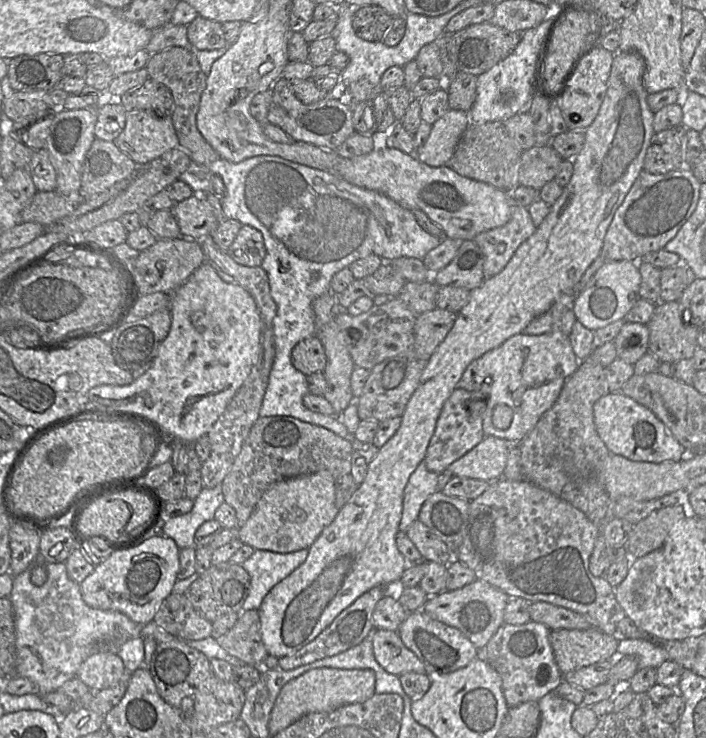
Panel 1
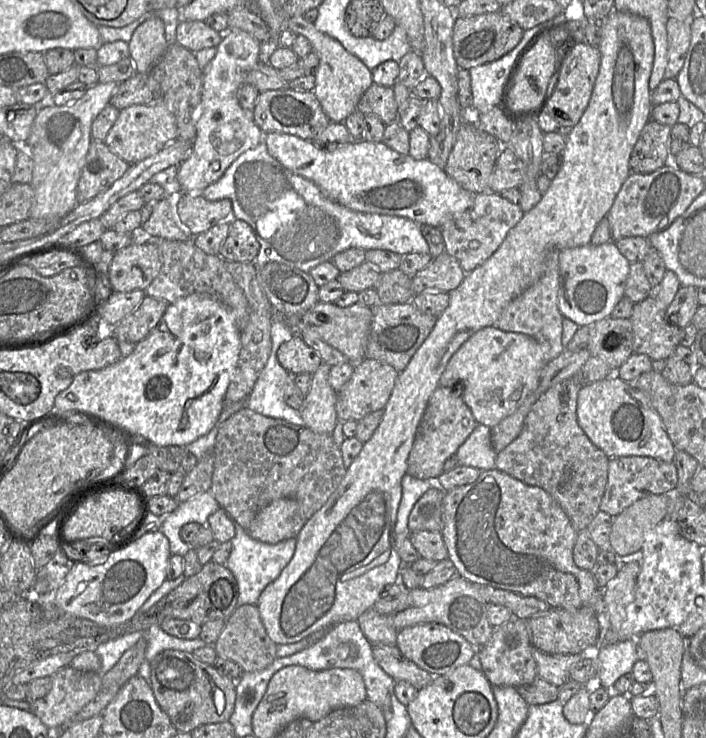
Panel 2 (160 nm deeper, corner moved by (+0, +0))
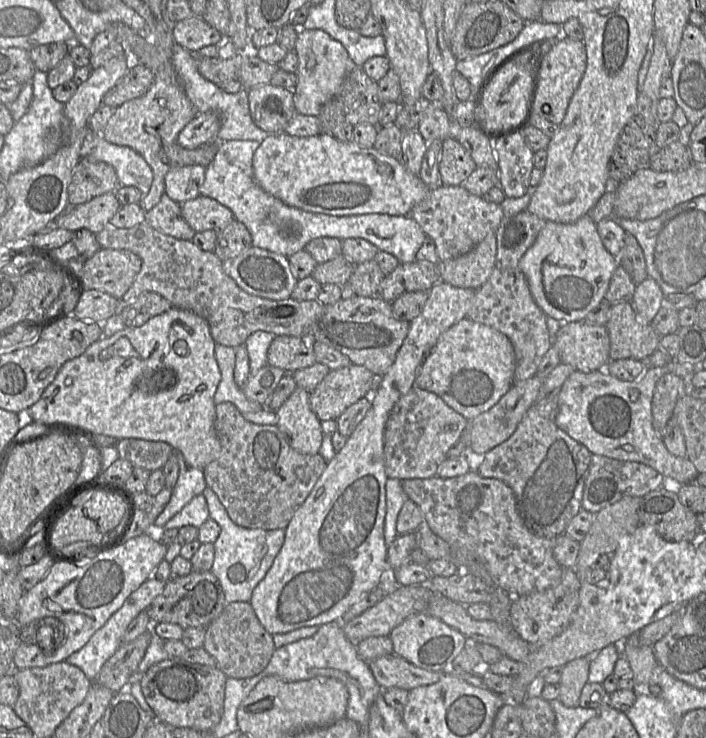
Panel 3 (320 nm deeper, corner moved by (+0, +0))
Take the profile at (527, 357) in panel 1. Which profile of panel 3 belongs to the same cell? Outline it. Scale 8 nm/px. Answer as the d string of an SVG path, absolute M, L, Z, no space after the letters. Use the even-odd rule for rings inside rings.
M463 318L448 328L419 367L414 386L438 395L469 421L489 410L514 384L515 352L506 335Z

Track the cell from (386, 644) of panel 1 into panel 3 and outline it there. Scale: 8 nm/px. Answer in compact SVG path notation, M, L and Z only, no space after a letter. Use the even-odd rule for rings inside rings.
M394 653L371 661L369 666L383 690L401 688L410 692L416 687L437 683L443 674L419 668Z

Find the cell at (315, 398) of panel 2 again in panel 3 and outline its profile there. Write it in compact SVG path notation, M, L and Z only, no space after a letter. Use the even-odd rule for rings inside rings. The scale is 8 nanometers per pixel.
M297 387L296 390L276 411L277 426L286 435L291 447L302 454L317 454L323 440L321 421L311 410L307 390Z

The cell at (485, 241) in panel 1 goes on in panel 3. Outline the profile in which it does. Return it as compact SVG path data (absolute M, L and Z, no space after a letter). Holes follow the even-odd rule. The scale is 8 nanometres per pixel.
M442 184L432 187L428 195L412 208L410 216L434 240L439 260L446 261L469 252L490 232L495 232L504 212L500 204L472 194L461 185Z

